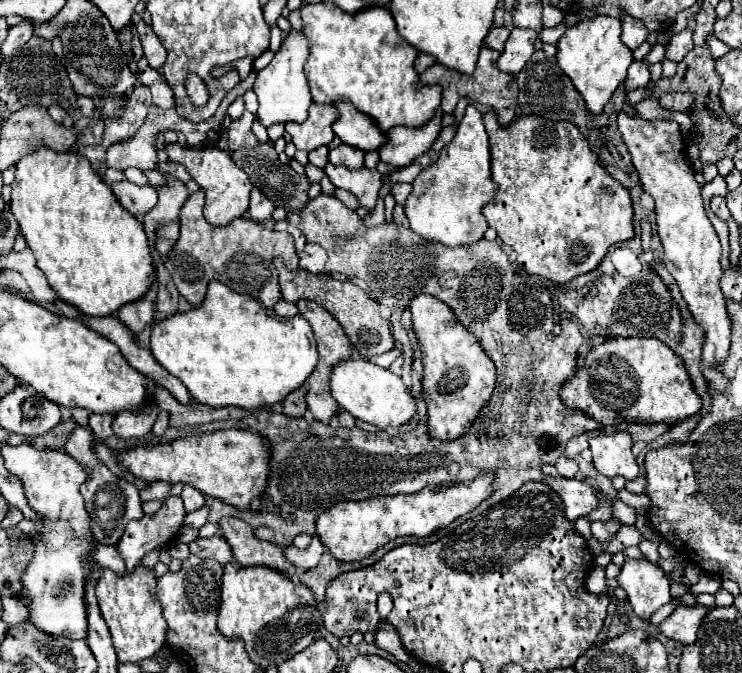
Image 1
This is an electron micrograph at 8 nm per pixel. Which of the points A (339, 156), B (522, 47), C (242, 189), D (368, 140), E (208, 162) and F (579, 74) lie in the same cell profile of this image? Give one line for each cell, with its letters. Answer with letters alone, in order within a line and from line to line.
A
B
C E
D
F

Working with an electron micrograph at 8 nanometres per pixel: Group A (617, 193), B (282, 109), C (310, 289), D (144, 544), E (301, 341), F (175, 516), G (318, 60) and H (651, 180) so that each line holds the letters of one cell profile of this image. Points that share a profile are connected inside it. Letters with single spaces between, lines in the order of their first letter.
A
B
C
D F
E
G
H

